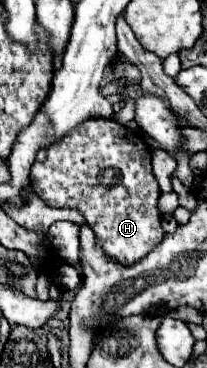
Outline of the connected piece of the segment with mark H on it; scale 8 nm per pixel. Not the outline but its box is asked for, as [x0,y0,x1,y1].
[31,119,165,265]

